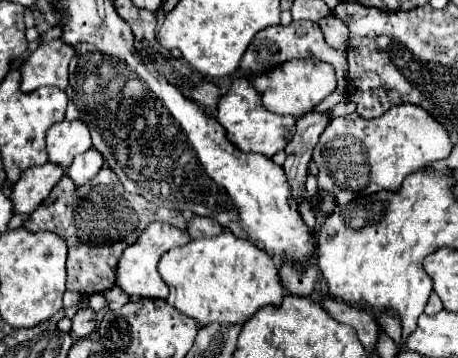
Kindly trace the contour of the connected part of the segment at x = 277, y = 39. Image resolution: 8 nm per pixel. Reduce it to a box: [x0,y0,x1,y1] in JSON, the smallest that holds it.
[239,21,347,79]

